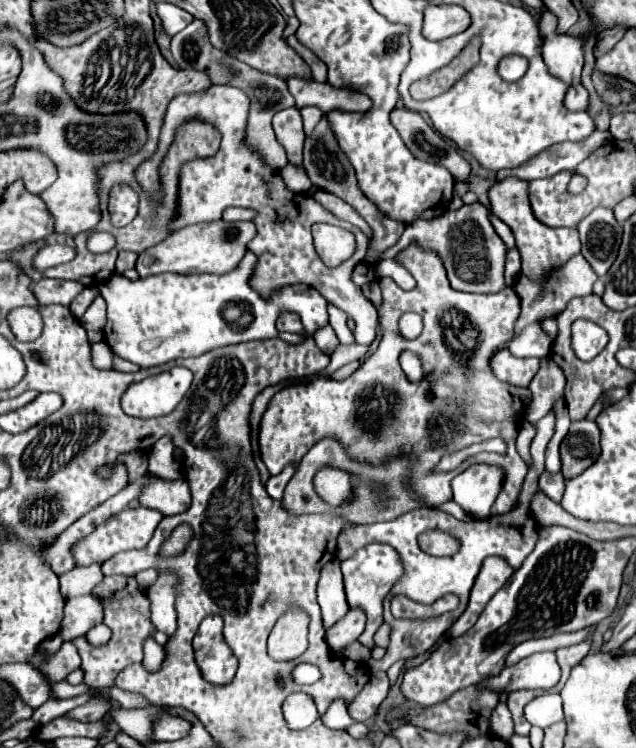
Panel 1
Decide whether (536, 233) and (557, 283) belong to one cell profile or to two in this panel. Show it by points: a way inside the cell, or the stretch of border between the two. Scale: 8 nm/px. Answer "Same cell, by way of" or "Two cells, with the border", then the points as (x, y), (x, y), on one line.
Two cells, with the border (521, 275), (526, 275), (532, 282), (542, 283), (547, 273), (557, 273), (568, 260), (581, 253)

